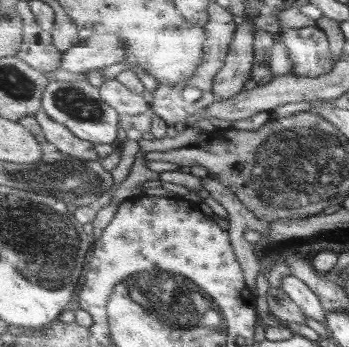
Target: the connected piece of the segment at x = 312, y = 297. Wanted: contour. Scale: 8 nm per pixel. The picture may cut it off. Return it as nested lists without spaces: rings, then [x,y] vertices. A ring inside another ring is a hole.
[[[293,272],[282,280],[282,289],[295,301],[307,316],[329,325],[327,309],[322,305],[317,293],[303,279]]]

